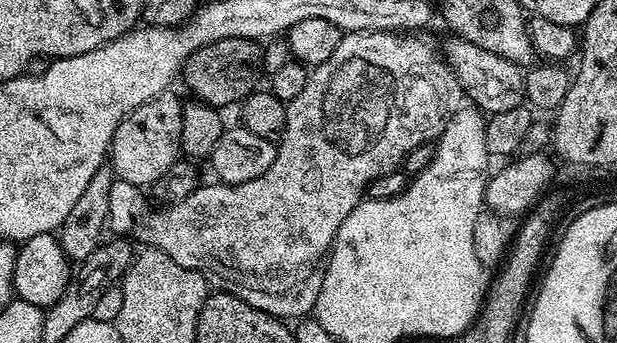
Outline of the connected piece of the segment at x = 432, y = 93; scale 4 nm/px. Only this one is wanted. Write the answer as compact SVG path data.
M396 32L345 33L341 42L336 46L336 50L332 50L332 58L328 58L328 62L317 65L307 75L304 90L300 90L300 94L296 94L296 98L292 98L286 104L286 125L276 144L278 153L272 166L268 166L268 170L264 170L264 174L260 174L260 178L252 178L252 182L240 182L239 184L203 183L195 188L192 194L188 194L188 198L184 198L180 202L154 207L147 197L147 201L142 197L143 189L139 185L115 178L108 195L108 214L105 227L109 231L114 231L111 233L115 237L133 238L139 245L159 248L164 254L168 254L168 258L172 258L172 262L180 262L180 266L199 272L211 289L230 292L236 298L248 302L248 306L266 312L269 316L277 316L283 322L294 322L299 318L309 317L316 306L317 295L320 294L324 261L333 246L334 235L340 230L341 223L344 222L353 208L363 201L367 195L367 188L372 182L376 182L382 175L401 169L407 154L416 150L416 146L437 141L444 126L448 126L454 111L463 107L463 90L460 82L457 81L456 74L446 64L436 44L430 40L425 40L422 36L425 35Z

